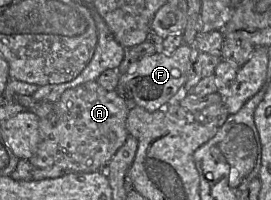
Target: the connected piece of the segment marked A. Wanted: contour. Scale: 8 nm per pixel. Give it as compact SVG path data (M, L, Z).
M88 81L67 89L59 100L54 102L50 114L39 120L40 141L35 153L28 160L37 168L60 167L66 173L90 173L105 168L129 137L126 119L131 107L134 106L130 106L116 90L107 91L96 81Z

